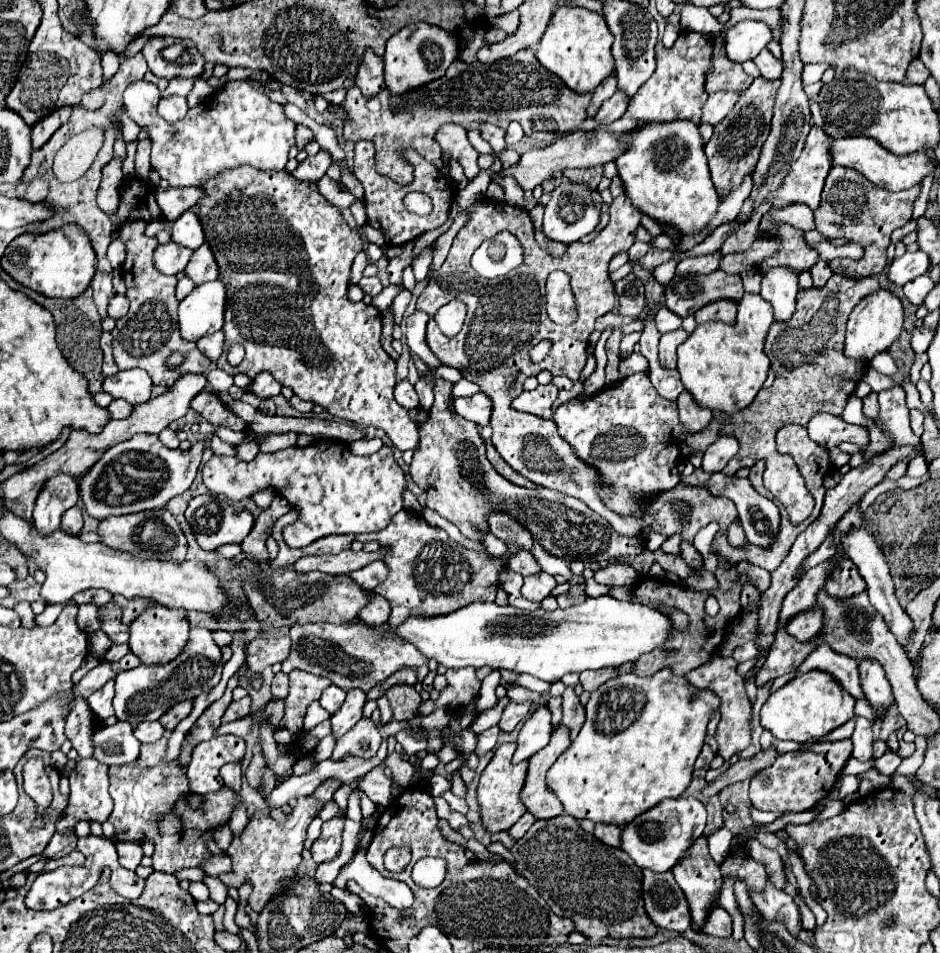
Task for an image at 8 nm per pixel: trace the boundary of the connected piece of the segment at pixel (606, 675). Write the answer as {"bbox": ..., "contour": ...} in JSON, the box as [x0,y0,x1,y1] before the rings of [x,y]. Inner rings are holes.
{"bbox":[580,669,616,691],"contour":[[[600,669],[600,671],[584,671],[580,673],[580,685],[586,689],[586,691],[596,691],[596,687],[600,687],[604,681],[616,677],[614,669]]]}

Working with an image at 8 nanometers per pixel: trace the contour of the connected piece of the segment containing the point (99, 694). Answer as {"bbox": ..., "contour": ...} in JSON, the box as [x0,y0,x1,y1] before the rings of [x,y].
{"bbox":[88,681,114,719],"contour":[[[108,681],[100,691],[94,691],[88,697],[88,705],[94,711],[94,715],[98,715],[98,719],[106,719],[112,717],[112,695],[114,695],[114,681]]]}

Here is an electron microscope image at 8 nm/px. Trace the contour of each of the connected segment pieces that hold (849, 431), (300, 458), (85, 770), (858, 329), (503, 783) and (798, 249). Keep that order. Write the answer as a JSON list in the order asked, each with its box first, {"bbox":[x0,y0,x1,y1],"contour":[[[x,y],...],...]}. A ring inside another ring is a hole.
[{"bbox":[808,413,868,449],"contour":[[[820,413],[814,415],[808,421],[808,435],[820,443],[824,449],[832,449],[842,441],[850,441],[856,445],[868,445],[868,431],[864,427],[858,425],[850,425],[846,423],[842,417],[838,415],[828,415],[828,413]]]},{"bbox":[202,441,406,547],"contour":[[[314,441],[306,447],[288,447],[274,453],[258,453],[252,461],[214,455],[202,469],[208,491],[230,503],[250,499],[254,493],[272,489],[296,507],[298,519],[284,528],[290,547],[304,547],[326,535],[358,535],[384,529],[402,509],[406,473],[394,459],[392,447],[382,447],[372,455],[352,455],[346,441]]]},{"bbox":[56,757,112,829],"contour":[[[92,757],[80,759],[70,773],[70,803],[58,819],[56,829],[74,829],[80,819],[104,823],[110,813],[112,797],[108,795],[108,767]]]},{"bbox":[844,289,904,359],"contour":[[[878,289],[866,295],[848,317],[844,353],[852,359],[872,359],[876,353],[886,351],[898,339],[902,331],[902,321],[904,321],[904,307],[902,301],[892,291]]]},{"bbox":[478,743,528,833],"contour":[[[504,743],[496,749],[492,761],[484,769],[478,783],[478,803],[482,809],[482,823],[490,833],[510,829],[526,811],[520,803],[520,787],[524,787],[524,775],[528,771],[528,759],[520,765],[512,763],[512,755],[516,751],[516,743]]]},{"bbox":[760,225,818,273],"contour":[[[780,225],[778,235],[782,237],[780,251],[774,255],[774,259],[766,259],[760,265],[760,273],[766,273],[770,267],[780,267],[780,265],[786,265],[798,273],[804,269],[812,269],[812,265],[818,261],[818,253],[804,243],[802,231],[790,225]]]}]

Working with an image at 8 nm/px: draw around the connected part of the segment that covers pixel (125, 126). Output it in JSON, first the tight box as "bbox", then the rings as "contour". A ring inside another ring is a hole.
{"bbox":[120,107,140,143],"contour":[[[126,107],[120,109],[120,121],[122,121],[122,135],[124,135],[124,141],[126,141],[126,143],[128,143],[128,141],[136,141],[140,127],[136,127],[136,125],[128,119]]]}

